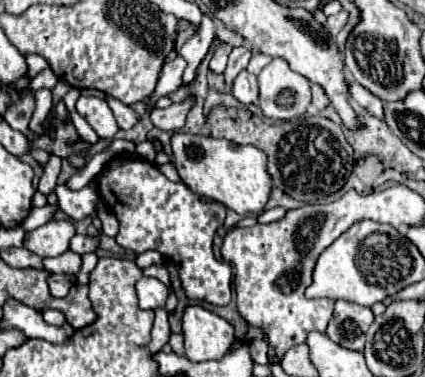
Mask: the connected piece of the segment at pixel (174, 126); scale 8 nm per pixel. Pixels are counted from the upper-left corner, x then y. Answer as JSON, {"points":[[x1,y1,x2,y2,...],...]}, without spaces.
{"points":[[191,100,183,102,183,104,173,104,169,108,153,108,151,110,151,122,155,128,159,130,167,130,167,132,175,132,179,128,183,128,185,124,185,116,187,110,191,108]]}

